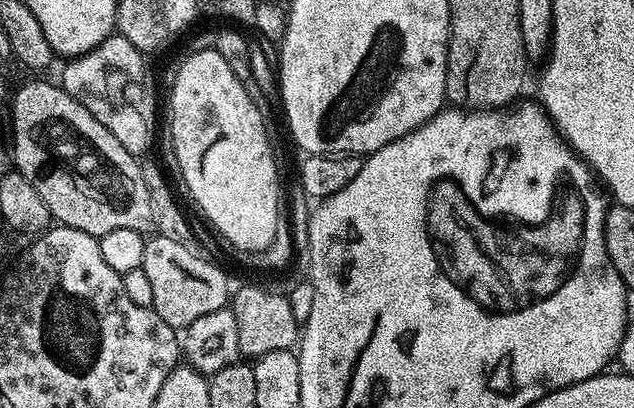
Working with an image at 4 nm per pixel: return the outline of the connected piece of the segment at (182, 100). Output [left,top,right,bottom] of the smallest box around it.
[171,49,281,253]

